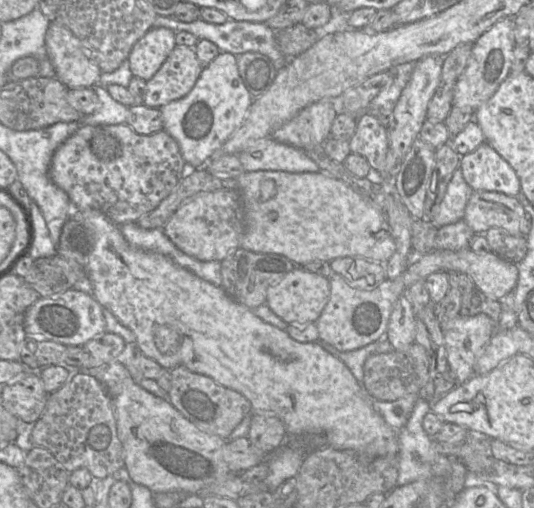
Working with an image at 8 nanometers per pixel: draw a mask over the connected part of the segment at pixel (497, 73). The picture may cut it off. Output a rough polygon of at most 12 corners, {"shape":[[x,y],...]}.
{"shape":[[514,19],[476,40],[453,106],[477,110],[509,76]]}

